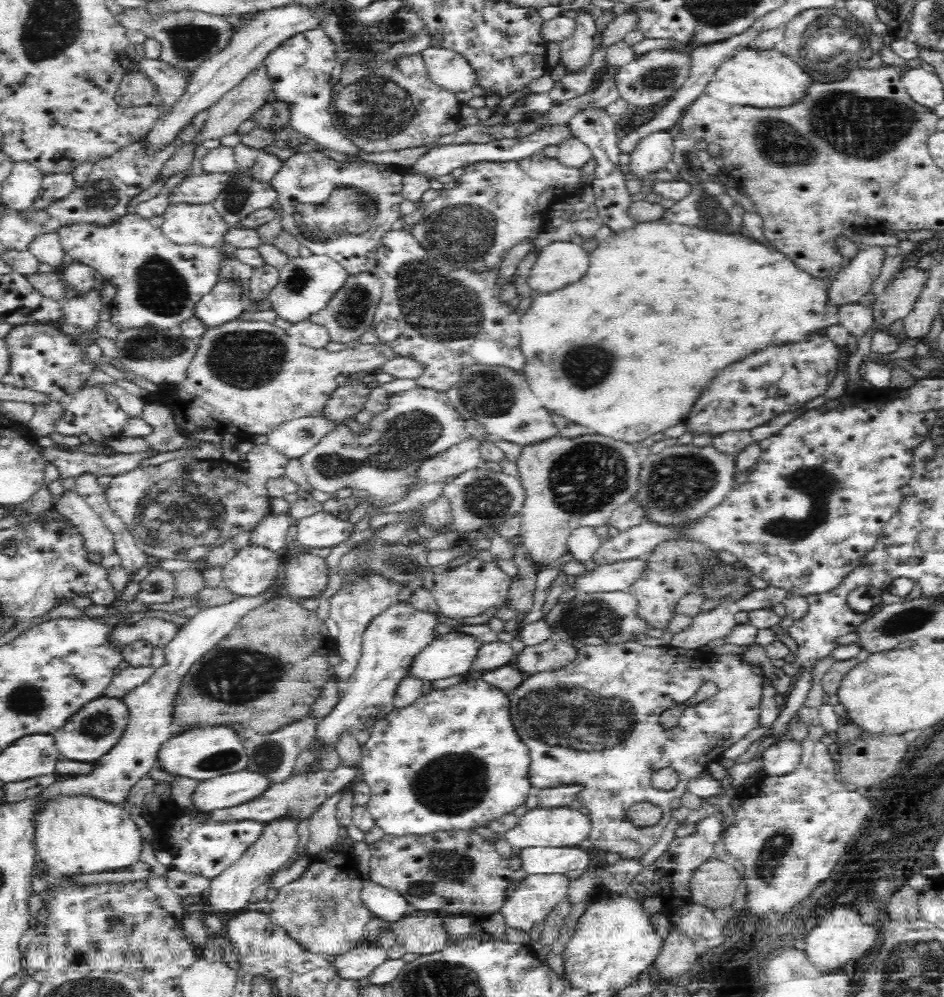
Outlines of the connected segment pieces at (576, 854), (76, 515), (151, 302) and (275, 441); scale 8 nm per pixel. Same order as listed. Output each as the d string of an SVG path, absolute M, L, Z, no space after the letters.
M536 846L532 848L524 848L518 855L522 859L521 866L529 875L550 875L550 874L565 874L568 870L578 870L578 868L587 869L589 863L589 854L578 847L542 847Z
M75 489L66 491L52 508L70 520L70 525L81 536L86 552L96 552L104 557L116 556L114 533Z
M129 212L108 227L65 227L57 234L64 252L91 268L100 272L105 282L116 286L116 296L111 300L109 309L110 322L121 331L127 328L142 328L154 325L156 328L167 329L178 327L181 322L193 316L196 301L208 294L218 282L217 268L227 261L227 253L217 248L180 247L164 237L161 228L155 228L148 220L140 218L136 213Z
M324 415L295 418L280 424L274 432L269 432L267 443L289 460L300 458L312 450L328 432L332 432L336 425L336 421Z

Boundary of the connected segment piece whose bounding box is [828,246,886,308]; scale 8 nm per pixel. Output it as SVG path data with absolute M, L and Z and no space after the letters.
M880 246L859 250L848 266L841 268L830 286L828 295L838 305L858 303L864 294L871 292L871 284L880 276L886 254Z

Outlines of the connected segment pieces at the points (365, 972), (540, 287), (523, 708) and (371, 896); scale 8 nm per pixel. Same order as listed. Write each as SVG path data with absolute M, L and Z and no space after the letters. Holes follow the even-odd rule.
M366 942L362 946L352 948L350 952L342 954L342 956L330 958L330 962L334 963L338 975L344 977L344 980L358 981L370 976L374 968L388 960L386 951L376 942Z
M552 242L541 248L533 258L527 282L534 292L550 294L568 284L574 284L586 274L589 254L581 245Z
M636 642L615 646L584 645L579 646L577 651L577 657L566 666L526 676L509 693L511 720L530 753L530 783L539 789L578 785L580 790L575 799L590 812L588 816L592 821L592 832L589 840L592 846L604 852L620 854L625 859L640 859L660 840L664 827L671 819L670 801L681 798L687 790L686 786L702 776L710 762L718 763L732 744L740 742L750 730L761 726L760 702L764 673L760 667L742 662L741 654L717 655L700 650L690 652L672 646L652 648ZM708 681L714 682L718 692L696 706L688 706L688 700ZM678 706L684 706L684 712L676 726L662 727L659 721L662 713ZM664 767L672 767L678 772L678 784L668 792L656 790L651 785L654 771ZM644 801L662 809L662 820L654 826L638 828L630 822L627 812L633 804Z
M370 878L363 882L360 898L376 917L391 924L400 920L412 909L402 893L391 888L384 888L372 882Z

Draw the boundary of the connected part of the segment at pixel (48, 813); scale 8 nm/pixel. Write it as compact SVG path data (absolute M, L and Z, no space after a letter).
M60 796L48 800L36 816L36 846L40 859L45 862L48 876L63 877L74 874L96 874L124 870L139 861L142 836L134 819L121 805L104 802L92 796Z

